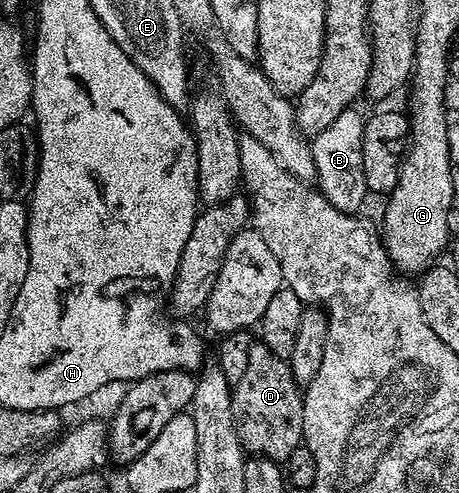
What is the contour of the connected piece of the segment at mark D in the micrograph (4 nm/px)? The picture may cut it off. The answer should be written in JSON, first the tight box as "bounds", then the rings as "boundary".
{"bounds":[233,341,303,463],"boundary":[[[256,341],[248,353],[247,371],[233,384],[233,421],[244,451],[284,463],[303,444],[303,392],[292,377],[289,362]]]}

